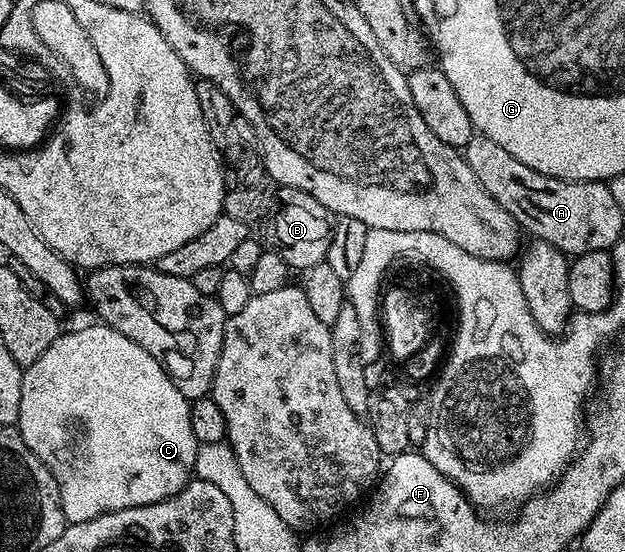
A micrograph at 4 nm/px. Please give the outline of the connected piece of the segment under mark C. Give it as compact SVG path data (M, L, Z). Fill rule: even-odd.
M106 325L99 327L83 327L80 331L67 331L55 338L53 345L33 361L23 372L23 384L21 385L21 409L19 410L18 429L25 445L38 457L41 462L53 473L53 477L59 486L59 496L63 512L67 518L68 524L80 523L96 519L106 513L106 511L120 511L121 509L133 509L141 505L153 505L157 501L165 501L191 482L195 473L195 462L197 461L197 449L200 443L193 437L193 429L189 426L190 402L179 390L177 385L165 373L165 369L141 345L129 341L117 329Z

